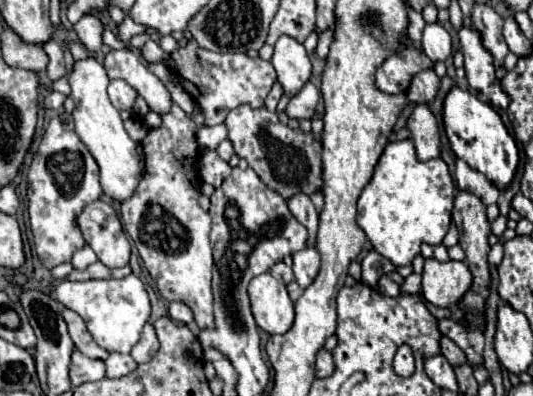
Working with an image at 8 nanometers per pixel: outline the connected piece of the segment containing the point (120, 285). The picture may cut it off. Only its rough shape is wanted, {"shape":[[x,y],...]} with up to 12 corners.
{"shape":[[135,274],[63,280],[53,296],[107,352],[129,354],[151,314]]}

